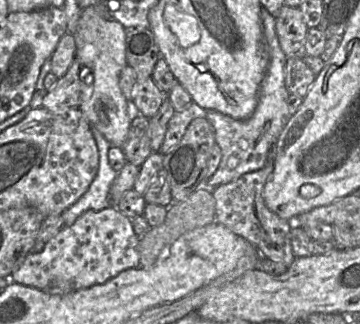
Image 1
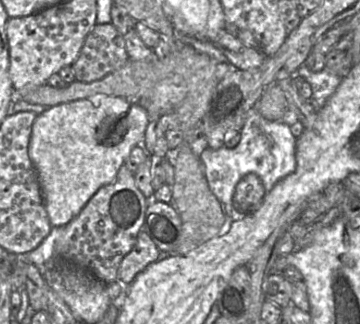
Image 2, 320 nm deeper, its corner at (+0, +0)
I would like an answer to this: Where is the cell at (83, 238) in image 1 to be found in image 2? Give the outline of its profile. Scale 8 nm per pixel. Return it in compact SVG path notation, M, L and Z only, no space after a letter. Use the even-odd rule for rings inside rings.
M142 230L132 250L122 259L118 268L118 281L124 286L130 285L135 277L150 264L162 257L151 237Z

